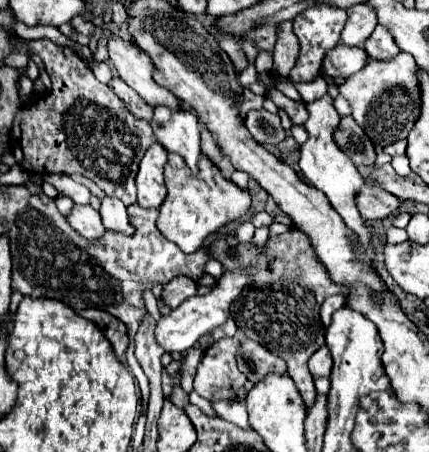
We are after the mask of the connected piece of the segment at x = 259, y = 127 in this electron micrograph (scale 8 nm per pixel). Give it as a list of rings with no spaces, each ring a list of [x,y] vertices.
[[[265,109],[249,111],[245,117],[245,125],[251,131],[253,139],[263,145],[277,145],[285,139],[285,131],[281,127],[279,115],[273,115]]]

